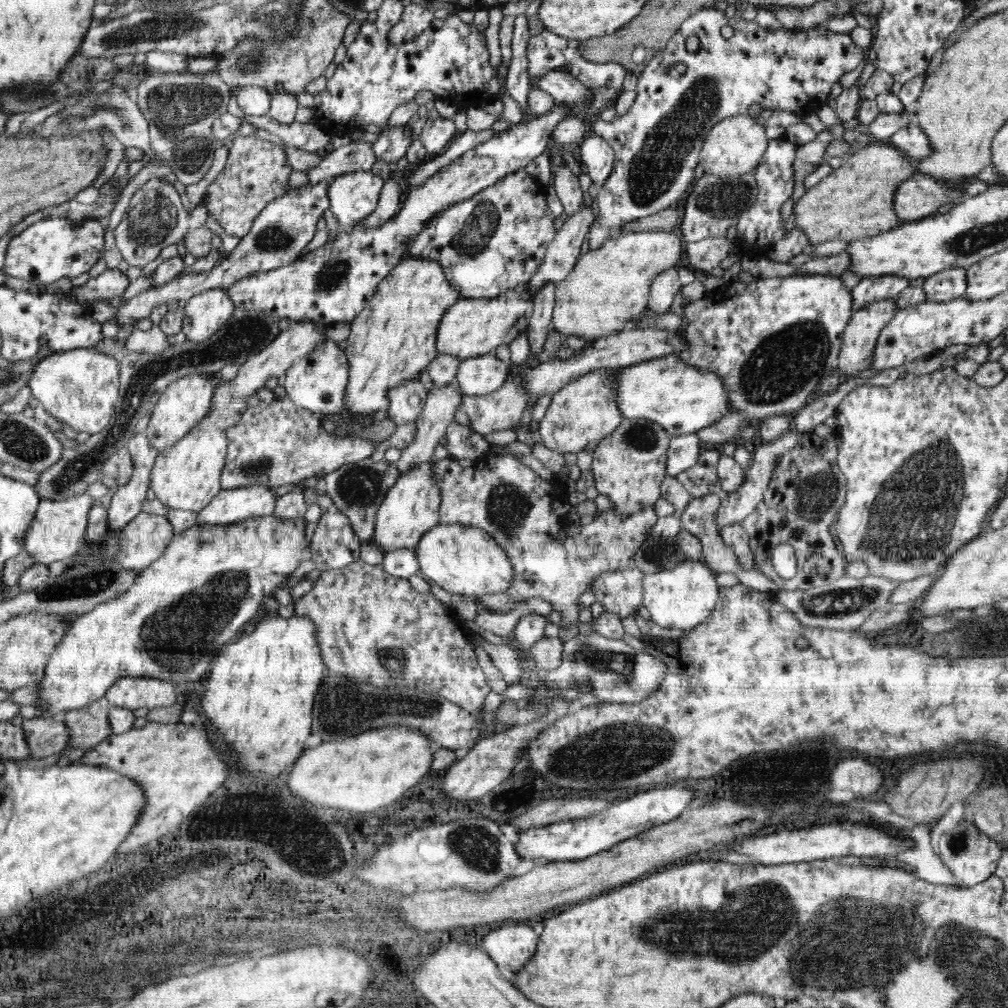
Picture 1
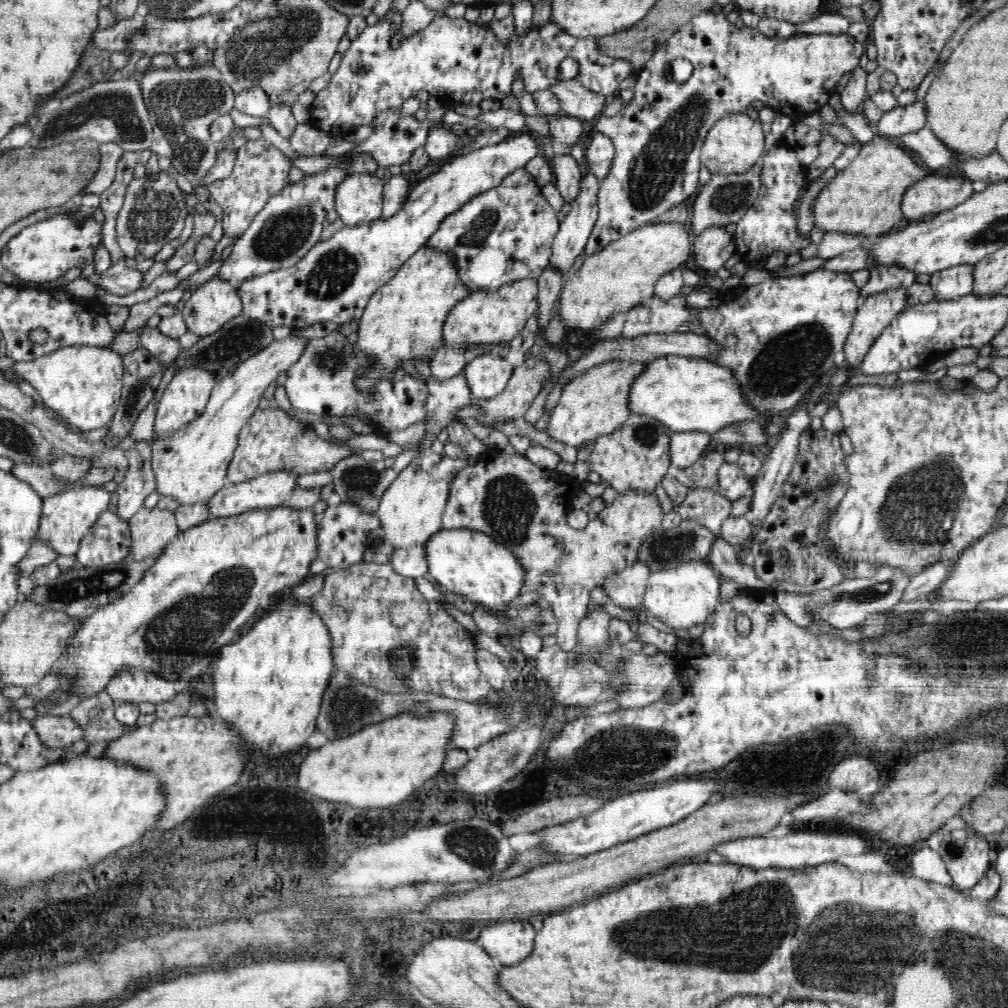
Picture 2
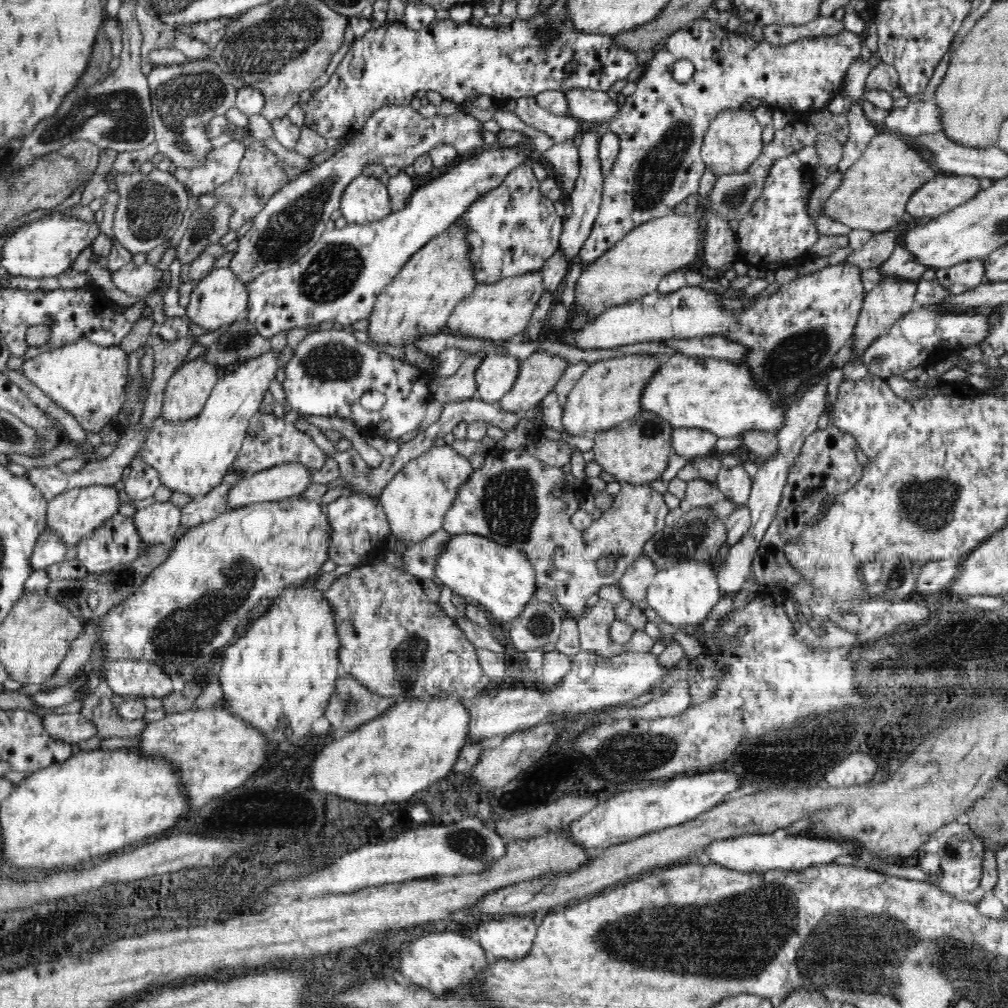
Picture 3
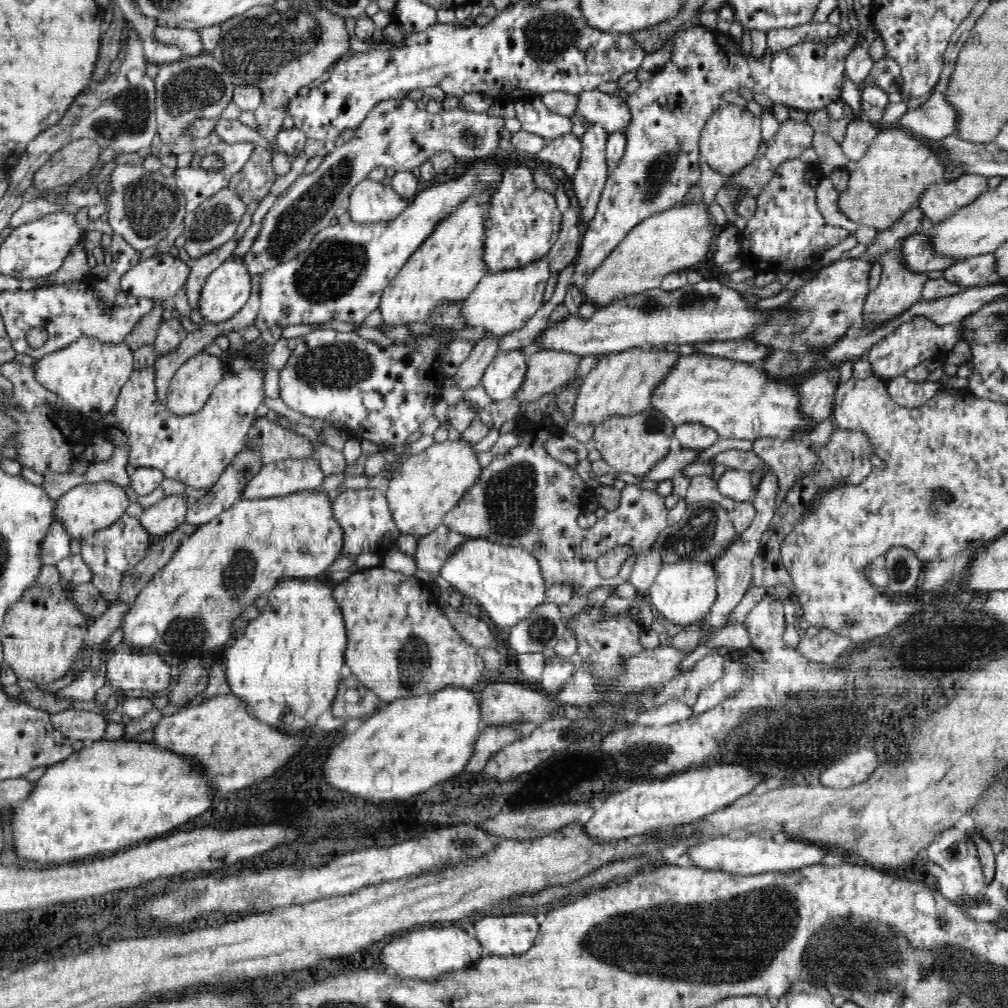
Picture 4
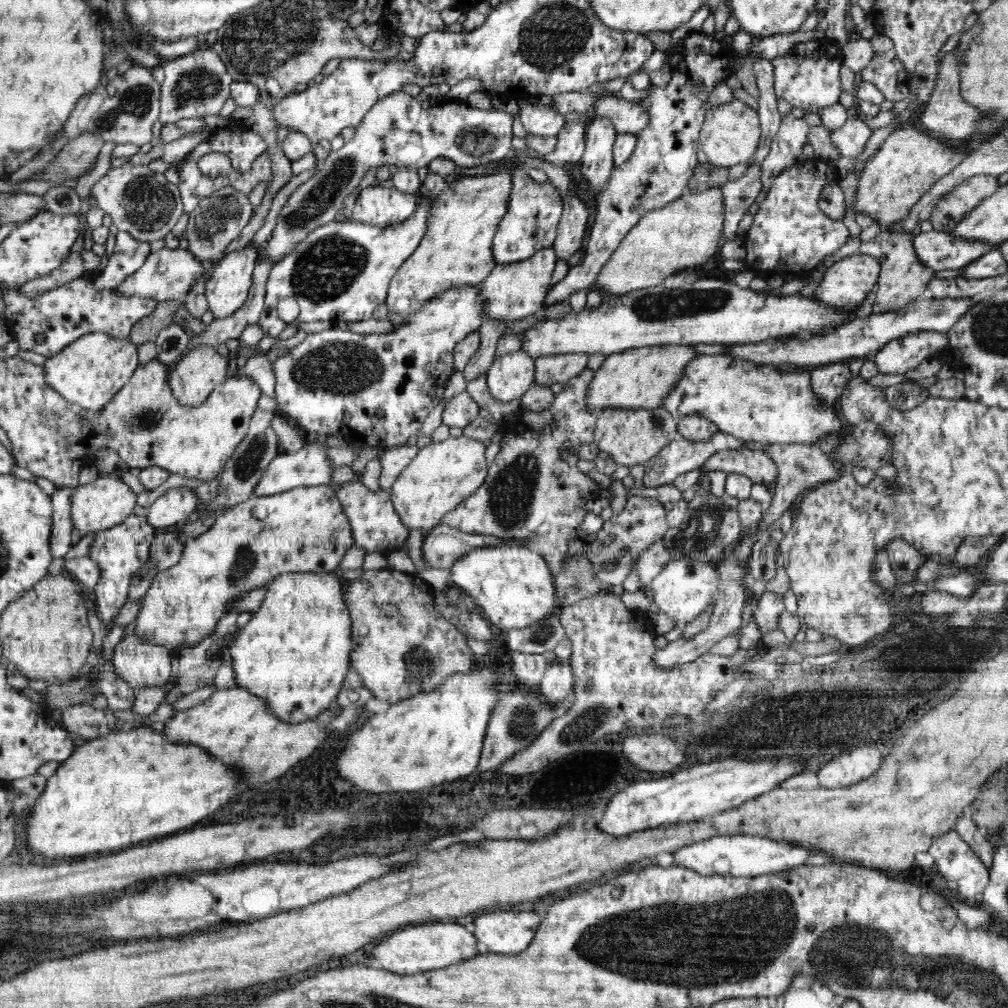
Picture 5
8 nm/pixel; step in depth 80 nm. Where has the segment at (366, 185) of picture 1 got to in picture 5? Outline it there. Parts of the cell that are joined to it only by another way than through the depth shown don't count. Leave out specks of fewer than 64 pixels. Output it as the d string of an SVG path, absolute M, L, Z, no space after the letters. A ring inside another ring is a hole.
M368 186L358 192L352 220L379 227L402 223L414 212L419 196L400 192L394 187Z

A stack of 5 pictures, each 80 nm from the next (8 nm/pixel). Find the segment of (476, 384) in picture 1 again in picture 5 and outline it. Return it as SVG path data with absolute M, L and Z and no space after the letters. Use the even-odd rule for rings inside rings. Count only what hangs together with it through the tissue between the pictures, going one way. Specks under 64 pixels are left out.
M521 349L519 352L506 354L496 358L485 372L485 379L490 394L498 400L510 402L514 398L520 399L521 396L532 386L534 382L535 364L530 354Z

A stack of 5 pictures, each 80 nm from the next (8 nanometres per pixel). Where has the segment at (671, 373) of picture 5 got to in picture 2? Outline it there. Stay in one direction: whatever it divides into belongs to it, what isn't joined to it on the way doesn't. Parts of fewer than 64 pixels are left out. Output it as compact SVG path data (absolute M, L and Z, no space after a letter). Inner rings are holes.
M610 361L588 368L582 376L572 379L561 392L553 408L548 434L558 440L580 449L582 444L595 440L619 429L632 413L629 409L629 392L633 380L641 375L648 362Z

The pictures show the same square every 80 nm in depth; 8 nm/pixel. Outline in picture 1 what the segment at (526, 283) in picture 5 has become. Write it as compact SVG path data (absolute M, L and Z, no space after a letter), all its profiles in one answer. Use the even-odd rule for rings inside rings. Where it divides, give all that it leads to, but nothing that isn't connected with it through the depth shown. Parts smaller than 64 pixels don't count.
M524 283L494 299L459 299L456 304L452 304L450 309L446 310L446 314L442 316L440 326L438 326L436 335L438 355L450 355L450 357L464 361L468 358L492 354L500 345L510 345L518 335L525 332L533 314L535 298L532 297L532 293L528 293L528 290L530 287Z

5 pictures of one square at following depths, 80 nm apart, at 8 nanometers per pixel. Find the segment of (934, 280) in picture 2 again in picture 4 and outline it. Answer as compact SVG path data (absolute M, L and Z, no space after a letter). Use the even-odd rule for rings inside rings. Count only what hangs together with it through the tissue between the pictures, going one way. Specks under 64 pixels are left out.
M990 253L958 261L945 268L942 277L966 289L983 286L994 279L995 275L995 258Z

